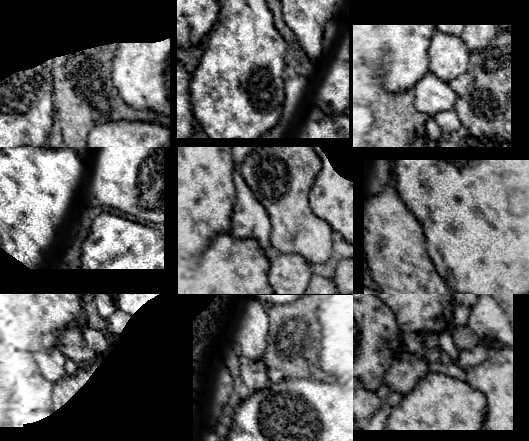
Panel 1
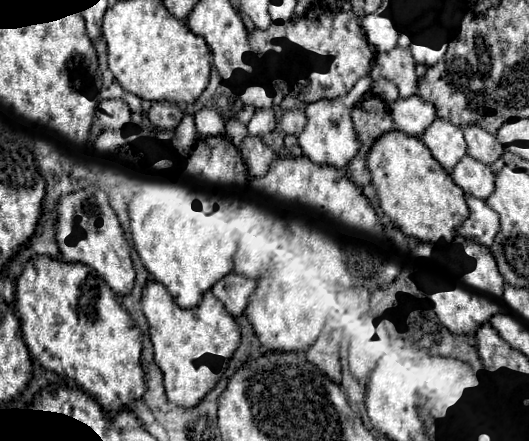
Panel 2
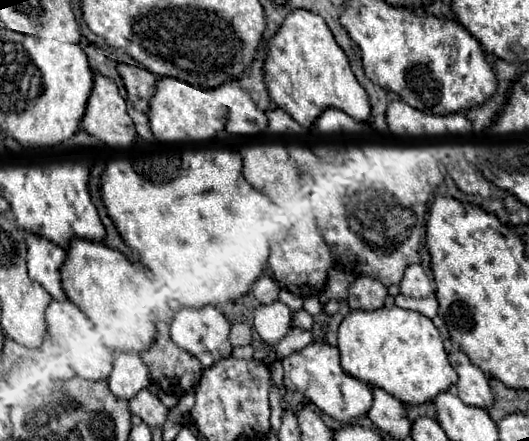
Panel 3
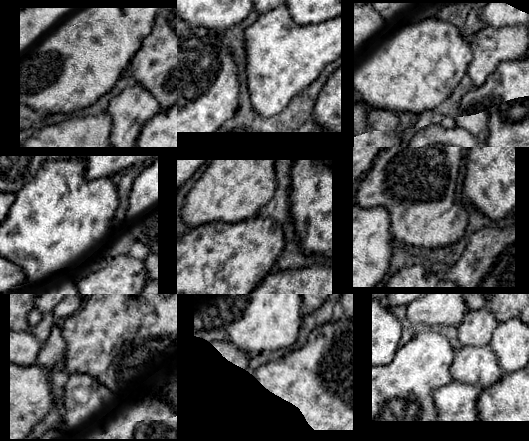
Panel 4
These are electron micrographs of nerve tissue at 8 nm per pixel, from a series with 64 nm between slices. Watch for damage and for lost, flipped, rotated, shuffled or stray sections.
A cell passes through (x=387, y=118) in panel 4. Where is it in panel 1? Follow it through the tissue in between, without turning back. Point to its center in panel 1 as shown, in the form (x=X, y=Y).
(x=400, y=377)

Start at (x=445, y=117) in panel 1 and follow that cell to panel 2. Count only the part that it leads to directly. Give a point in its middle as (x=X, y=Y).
(x=396, y=66)

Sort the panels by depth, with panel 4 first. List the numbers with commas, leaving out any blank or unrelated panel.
4, 2, 3, 1

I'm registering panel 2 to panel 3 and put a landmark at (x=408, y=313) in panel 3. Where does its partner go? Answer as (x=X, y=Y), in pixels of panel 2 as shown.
(x=131, y=90)

